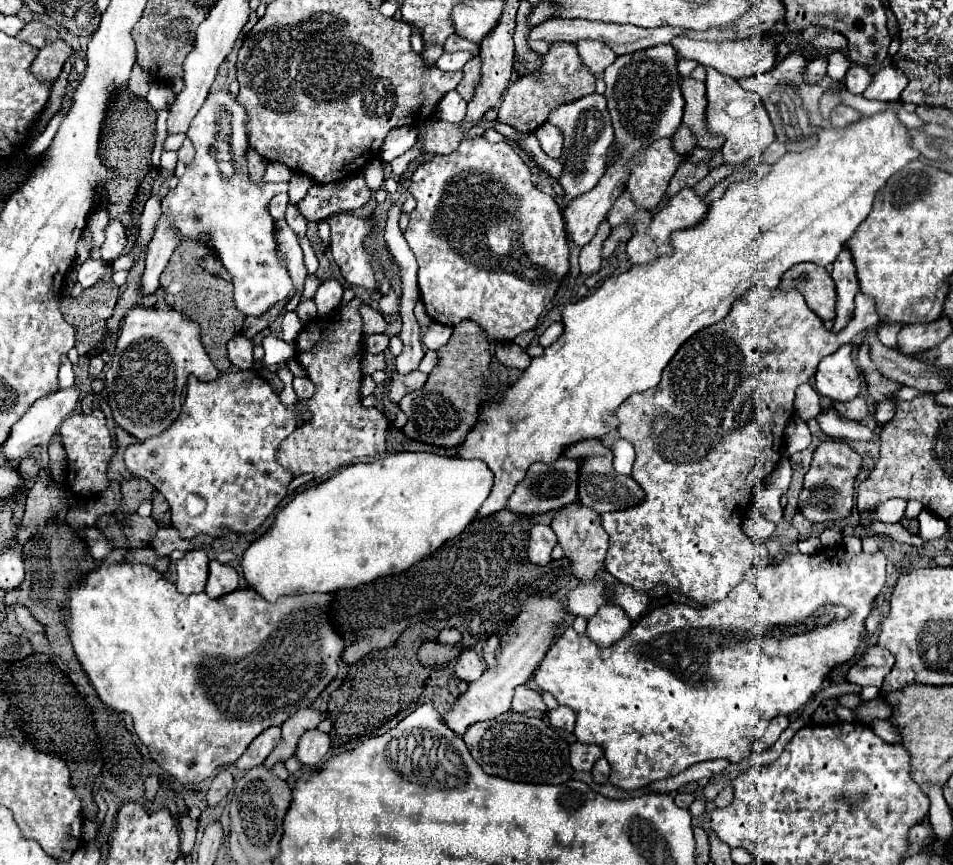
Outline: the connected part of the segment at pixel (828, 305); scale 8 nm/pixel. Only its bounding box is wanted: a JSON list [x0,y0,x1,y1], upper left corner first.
[779,262,837,322]

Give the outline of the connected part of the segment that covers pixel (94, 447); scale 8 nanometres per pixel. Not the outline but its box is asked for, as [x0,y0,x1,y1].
[61,410,115,496]

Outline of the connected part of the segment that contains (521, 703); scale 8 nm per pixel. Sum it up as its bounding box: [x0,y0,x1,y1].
[510,685,545,713]

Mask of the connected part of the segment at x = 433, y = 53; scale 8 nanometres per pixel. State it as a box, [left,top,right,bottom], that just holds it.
[421,42,443,64]

